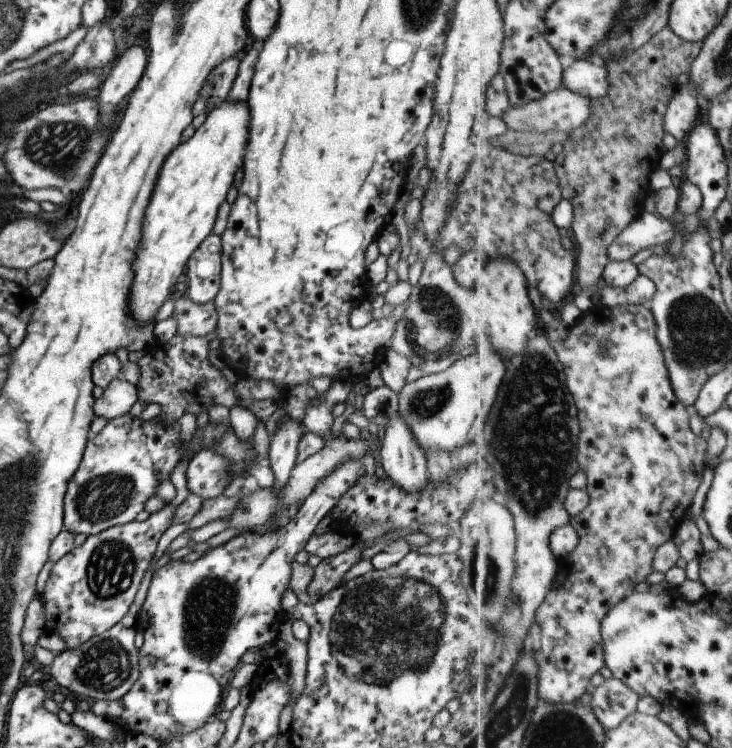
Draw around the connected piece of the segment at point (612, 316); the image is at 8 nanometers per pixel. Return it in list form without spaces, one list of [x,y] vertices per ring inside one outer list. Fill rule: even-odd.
[[[650,305],[615,309],[594,306],[570,329],[566,340],[555,342],[554,346],[568,366],[570,387],[578,406],[582,432],[579,463],[589,476],[591,503],[586,512],[573,518],[572,525],[581,536],[580,544],[573,554],[559,558],[561,568],[555,585],[529,632],[531,650],[540,664],[539,694],[552,704],[581,701],[588,694],[592,678],[607,666],[604,622],[612,609],[636,593],[638,584],[650,578],[660,547],[679,532],[702,486],[710,448],[709,440],[692,430],[688,405],[676,394],[667,355],[660,344],[659,322]],[[580,370],[588,372],[588,378],[572,378],[580,376]]]

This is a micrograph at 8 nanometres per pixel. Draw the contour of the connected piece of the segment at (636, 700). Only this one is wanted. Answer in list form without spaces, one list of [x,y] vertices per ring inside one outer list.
[[[614,677],[604,681],[593,694],[592,708],[607,732],[620,728],[624,721],[638,712],[641,694]]]

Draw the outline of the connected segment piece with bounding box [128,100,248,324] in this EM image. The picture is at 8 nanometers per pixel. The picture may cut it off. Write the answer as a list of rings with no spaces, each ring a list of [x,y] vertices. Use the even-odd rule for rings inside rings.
[[[226,100],[209,108],[205,122],[196,134],[168,154],[156,190],[148,202],[142,222],[142,238],[132,262],[132,294],[128,310],[138,324],[155,322],[156,312],[176,293],[176,279],[192,253],[213,233],[222,202],[234,186],[234,176],[242,166],[244,146],[248,140],[248,106]]]

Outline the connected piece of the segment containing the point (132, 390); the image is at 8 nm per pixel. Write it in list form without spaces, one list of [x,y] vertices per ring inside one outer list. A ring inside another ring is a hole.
[[[116,378],[104,389],[100,398],[94,401],[94,417],[112,420],[118,416],[124,416],[138,400],[138,388],[136,384]]]

